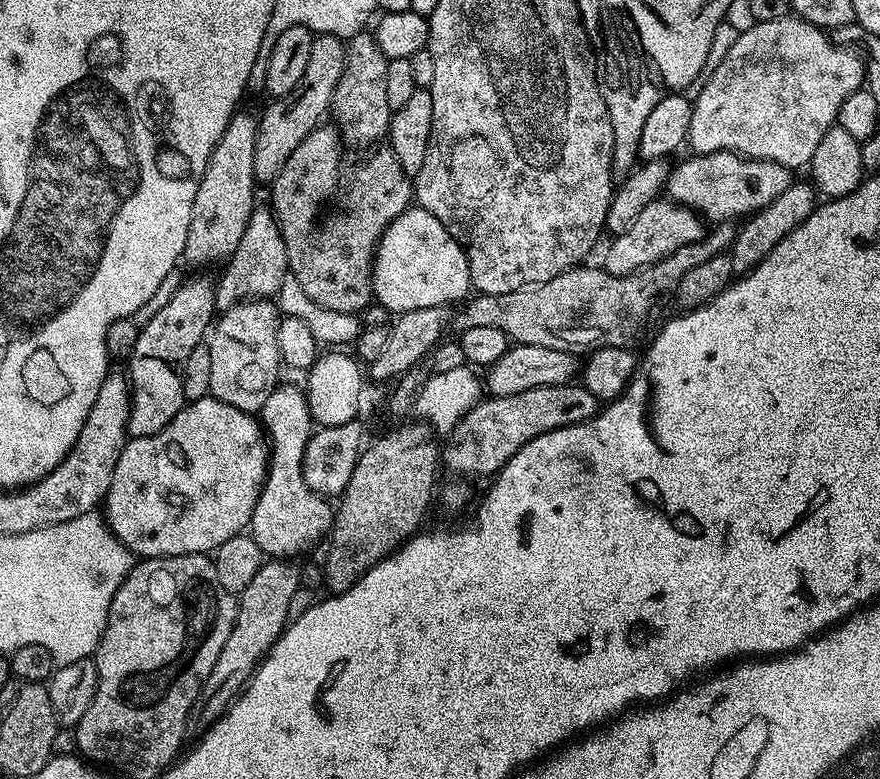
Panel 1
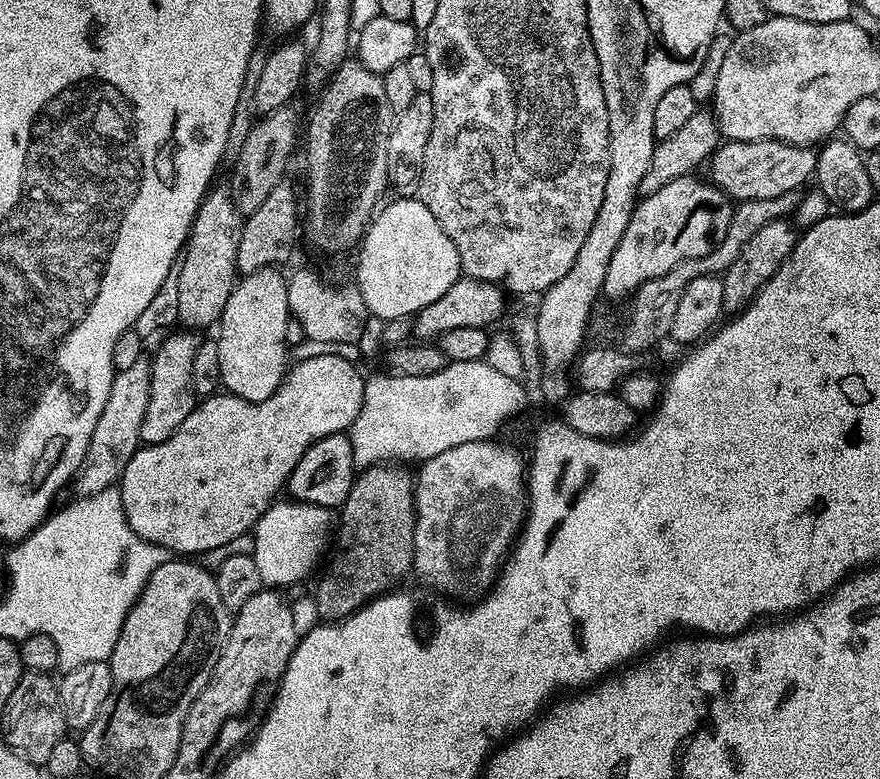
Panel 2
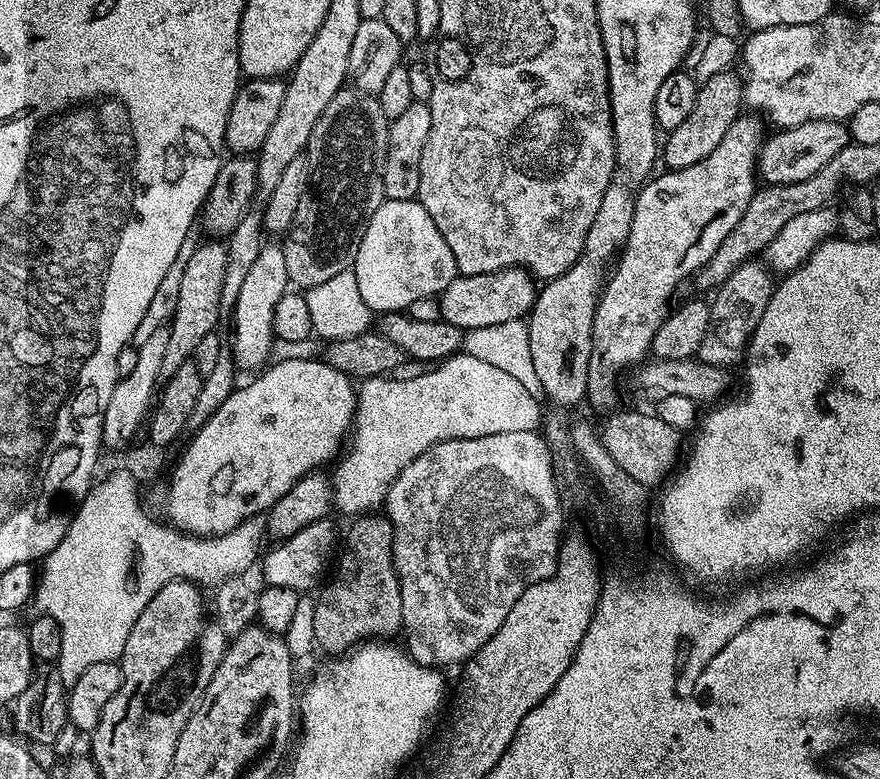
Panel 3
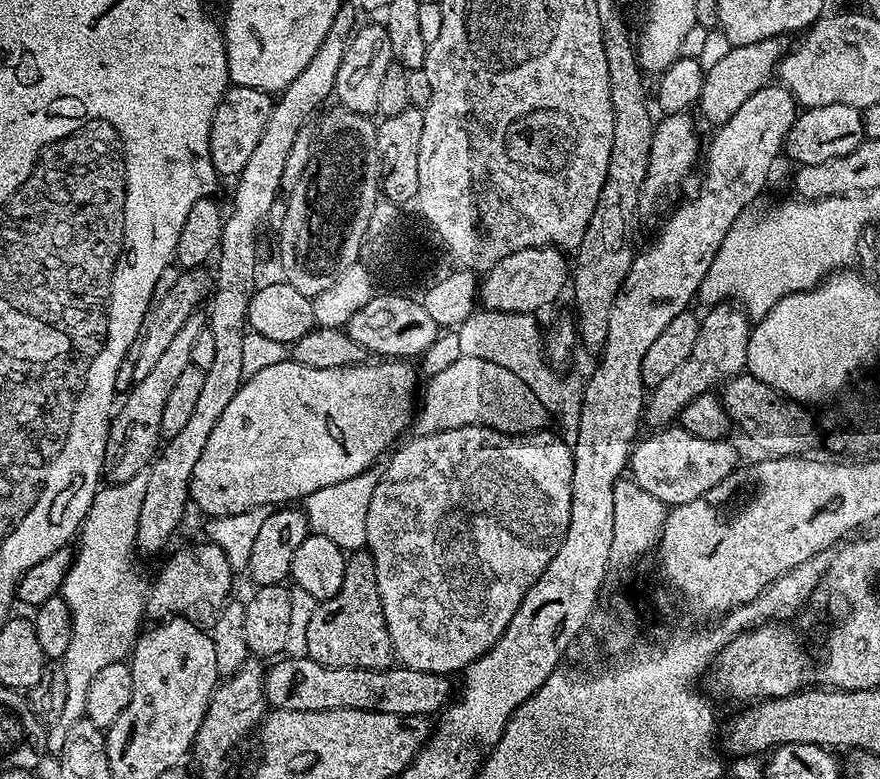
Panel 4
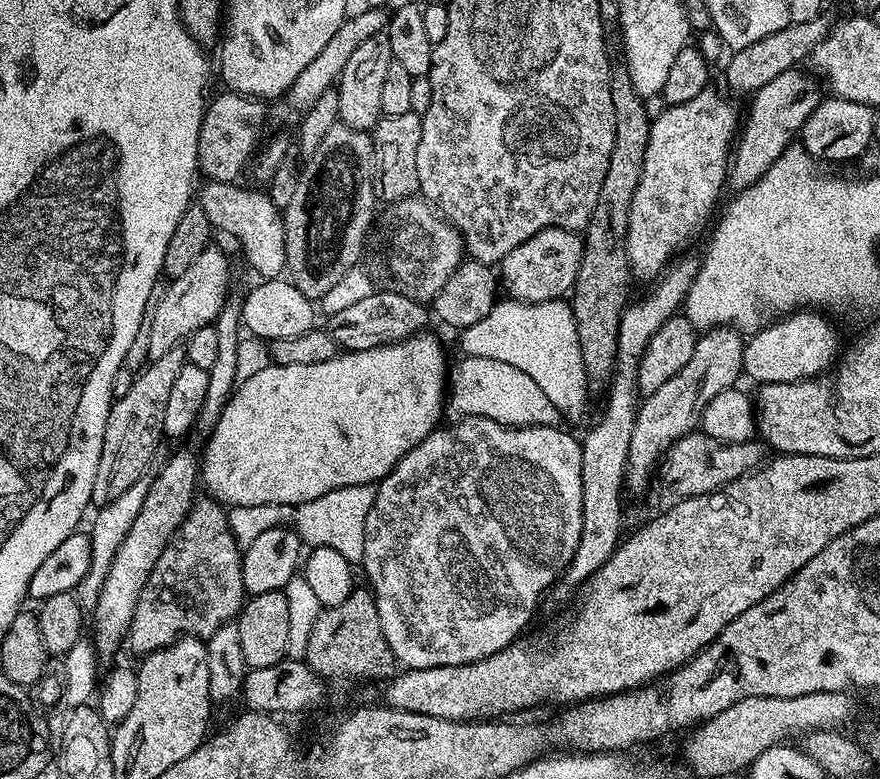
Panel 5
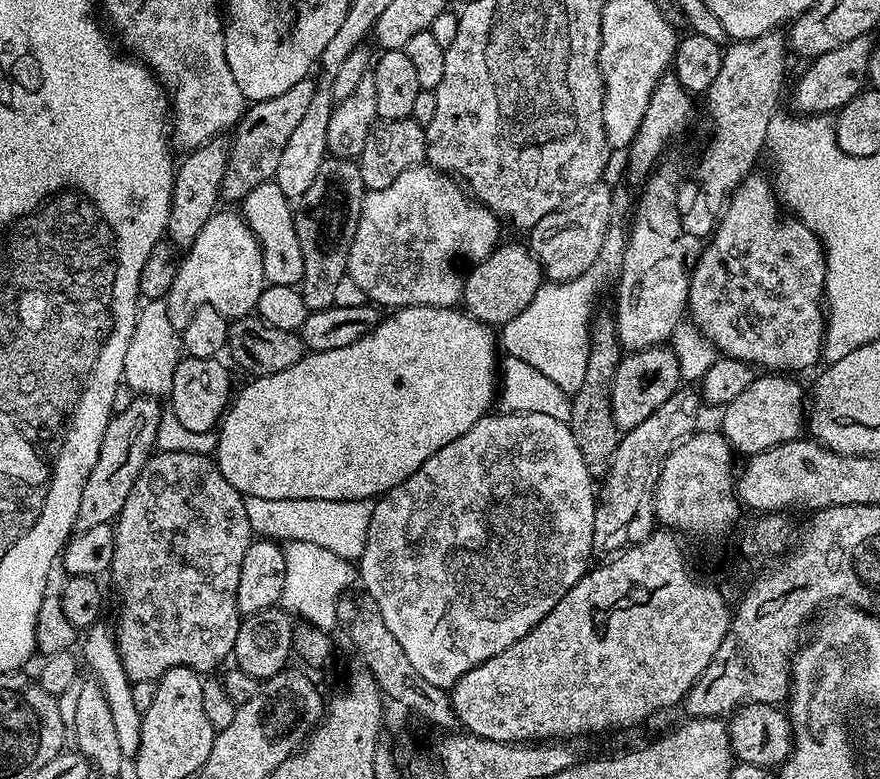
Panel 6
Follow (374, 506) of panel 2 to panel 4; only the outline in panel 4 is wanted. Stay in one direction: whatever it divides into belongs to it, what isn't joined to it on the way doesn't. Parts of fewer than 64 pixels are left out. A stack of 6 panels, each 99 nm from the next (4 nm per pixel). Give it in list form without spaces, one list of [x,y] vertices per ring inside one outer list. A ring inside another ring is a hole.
[[[356,550],[344,561],[344,577],[338,594],[328,600],[317,603],[314,615],[310,618],[310,626],[306,629],[307,657],[324,664],[328,668],[362,667],[387,669],[393,663],[392,638],[388,629],[388,622],[384,617],[384,607],[378,578],[376,577],[375,560],[368,550]]]

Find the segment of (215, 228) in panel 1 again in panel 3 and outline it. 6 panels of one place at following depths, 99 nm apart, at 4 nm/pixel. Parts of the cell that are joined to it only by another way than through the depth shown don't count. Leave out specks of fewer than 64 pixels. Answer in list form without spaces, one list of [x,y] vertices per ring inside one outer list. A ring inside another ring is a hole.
[[[216,238],[205,239],[191,255],[179,285],[176,312],[167,325],[170,342],[166,342],[166,354],[162,358],[161,381],[168,381],[174,374],[174,370],[178,370],[178,366],[189,363],[194,350],[198,350],[202,338],[206,338],[206,334],[217,331],[216,323],[222,315],[220,303],[222,286],[226,278],[227,257],[227,243]]]

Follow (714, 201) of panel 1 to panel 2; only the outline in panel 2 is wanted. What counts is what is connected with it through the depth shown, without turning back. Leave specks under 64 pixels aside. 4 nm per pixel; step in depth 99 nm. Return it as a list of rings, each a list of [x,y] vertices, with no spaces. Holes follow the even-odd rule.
[[[730,140],[721,143],[712,153],[707,165],[707,175],[711,183],[721,188],[733,201],[757,200],[758,198],[778,198],[778,194],[786,194],[803,189],[807,180],[813,179],[816,166],[817,149],[806,144],[787,144],[781,140]]]

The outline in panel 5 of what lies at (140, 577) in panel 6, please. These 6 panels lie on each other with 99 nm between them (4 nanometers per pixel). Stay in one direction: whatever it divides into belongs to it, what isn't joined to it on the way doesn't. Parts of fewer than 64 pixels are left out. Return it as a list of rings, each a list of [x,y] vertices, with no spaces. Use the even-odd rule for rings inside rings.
[[[211,498],[212,500],[197,499],[190,511],[188,517],[180,524],[180,528],[176,531],[171,542],[166,546],[166,550],[162,550],[162,558],[158,558],[158,562],[154,566],[154,570],[150,574],[150,578],[146,582],[146,586],[142,586],[142,594],[136,603],[134,610],[134,618],[132,619],[131,626],[128,627],[128,638],[126,641],[127,647],[133,648],[136,652],[141,654],[149,654],[152,652],[159,652],[163,648],[171,648],[181,638],[195,638],[200,642],[207,642],[211,637],[223,628],[229,622],[235,621],[239,617],[240,609],[246,603],[246,593],[244,590],[244,583],[242,582],[242,548],[238,543],[233,525],[230,523],[230,516],[226,511],[225,505],[219,499]]]

